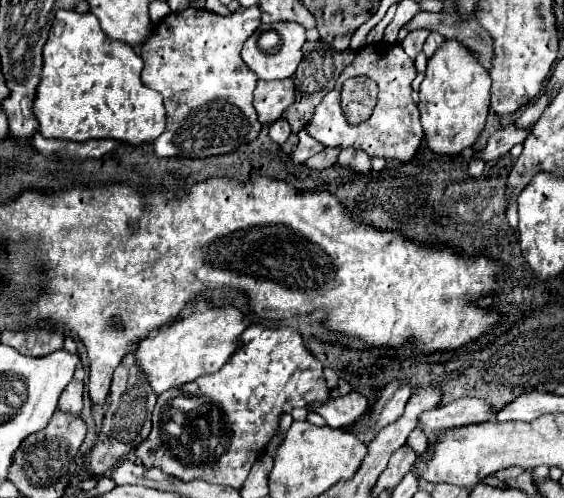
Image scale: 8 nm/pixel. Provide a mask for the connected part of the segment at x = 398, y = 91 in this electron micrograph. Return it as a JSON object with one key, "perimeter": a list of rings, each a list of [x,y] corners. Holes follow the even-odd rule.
{"perimeter":[[[377,43],[377,45],[365,45],[363,49],[357,51],[355,59],[345,67],[341,77],[335,83],[335,89],[329,91],[323,101],[317,105],[313,119],[305,127],[311,137],[315,137],[319,143],[327,147],[359,147],[363,149],[369,157],[385,157],[385,159],[397,159],[397,161],[411,161],[411,157],[417,153],[419,143],[421,143],[421,119],[419,119],[419,109],[411,99],[411,81],[415,79],[417,71],[413,65],[413,59],[407,57],[401,49],[399,43],[387,45],[387,43]],[[355,75],[367,75],[371,77],[377,87],[379,87],[379,101],[371,113],[371,117],[361,123],[361,125],[351,125],[345,119],[345,113],[341,109],[341,85],[345,79],[355,77]]]}

